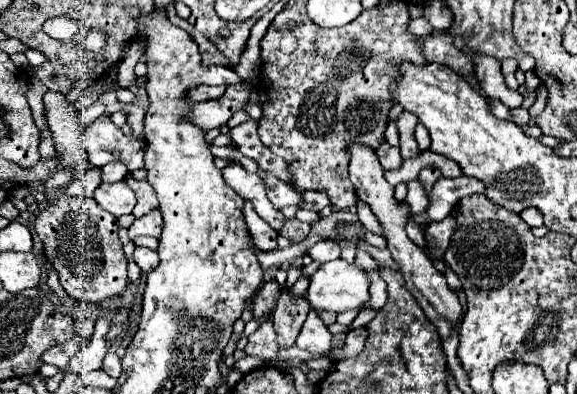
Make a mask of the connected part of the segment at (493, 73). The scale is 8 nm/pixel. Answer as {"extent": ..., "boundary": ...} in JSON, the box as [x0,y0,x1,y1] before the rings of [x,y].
{"extent":[471,55,523,109],"boundary":[[[471,55],[471,59],[473,59],[475,77],[487,97],[501,101],[509,109],[521,107],[523,97],[519,95],[519,91],[513,91],[505,85],[505,79],[501,73],[501,63],[497,59],[491,59],[487,55]]]}

